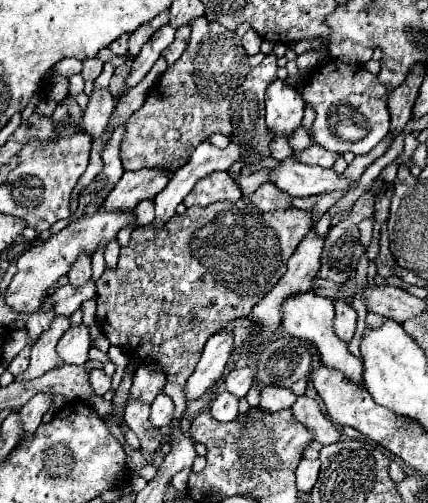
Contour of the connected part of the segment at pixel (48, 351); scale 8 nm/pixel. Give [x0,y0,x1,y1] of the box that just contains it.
[20,316,70,380]

